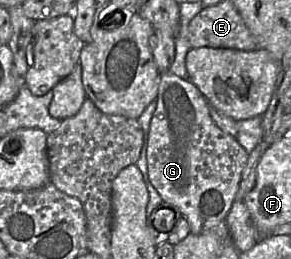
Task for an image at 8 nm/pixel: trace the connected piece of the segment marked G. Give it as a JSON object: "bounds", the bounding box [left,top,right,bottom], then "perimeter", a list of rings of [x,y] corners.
{"bounds":[147,70,248,234],"perimeter":[[[170,70],[161,72],[156,102],[147,138],[148,178],[162,201],[176,207],[181,217],[187,220],[190,233],[199,234],[224,222],[235,201],[248,153],[235,137],[224,133],[215,125],[207,100],[188,79],[182,79]]]}

